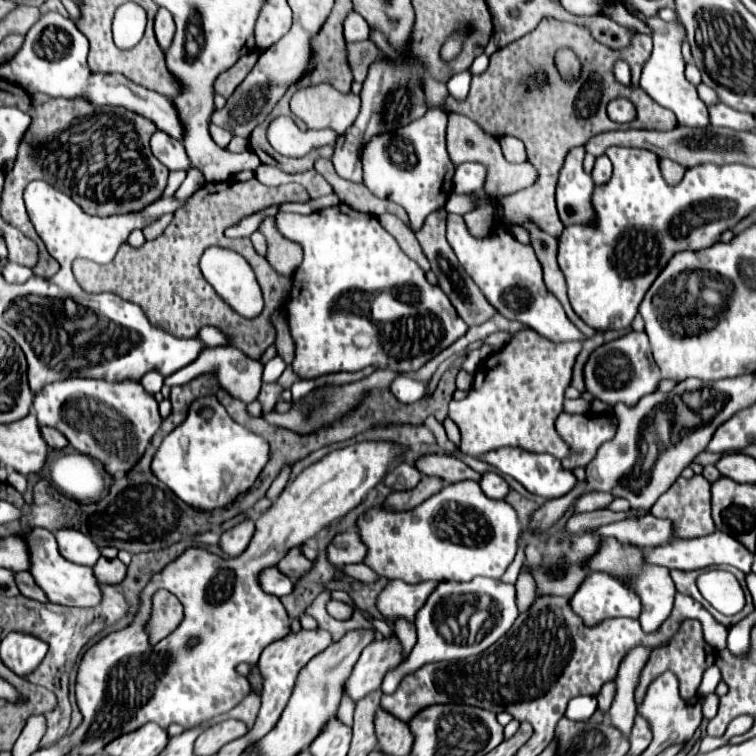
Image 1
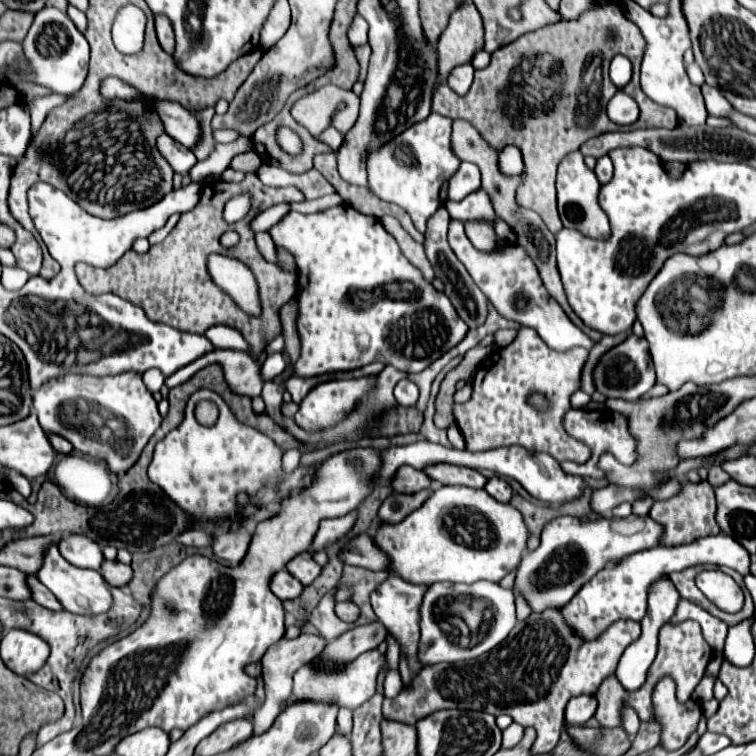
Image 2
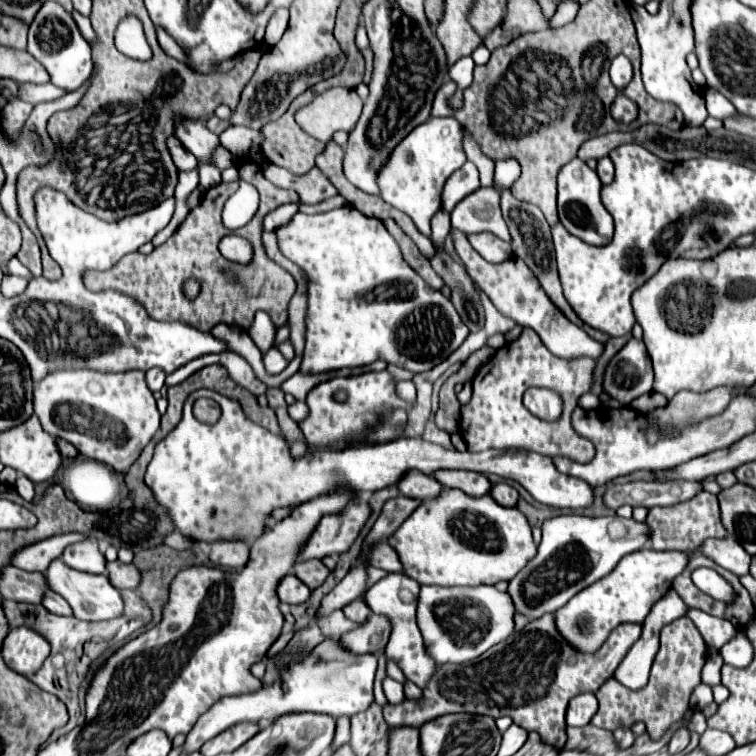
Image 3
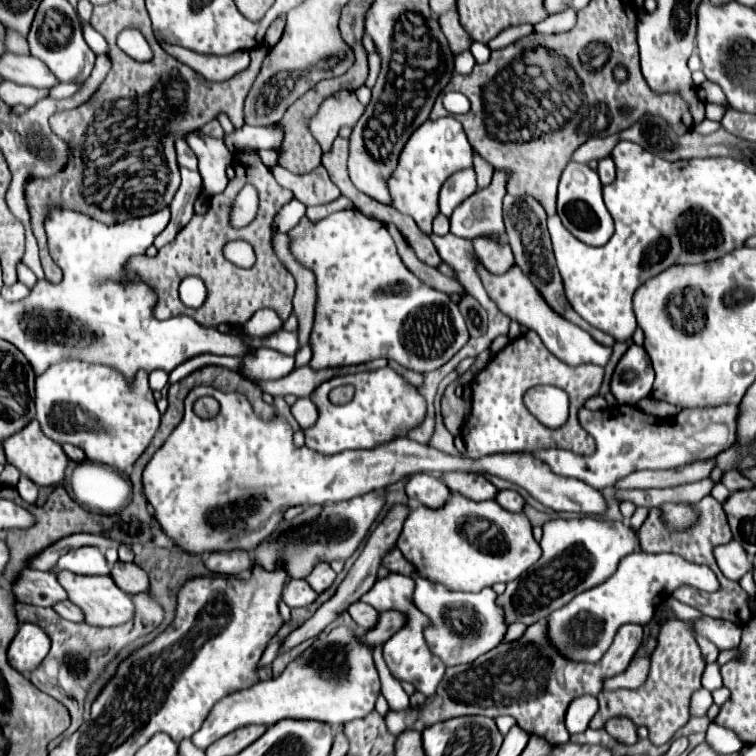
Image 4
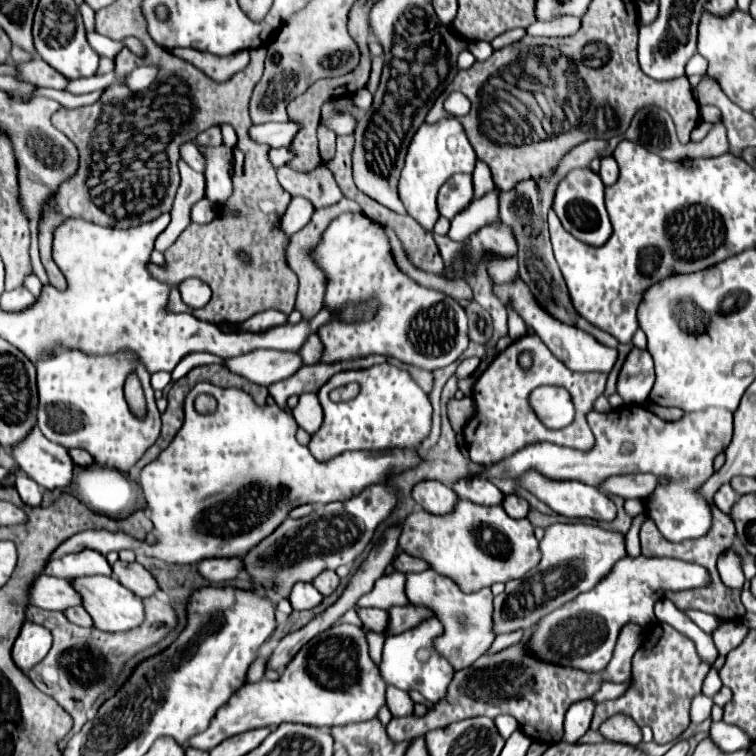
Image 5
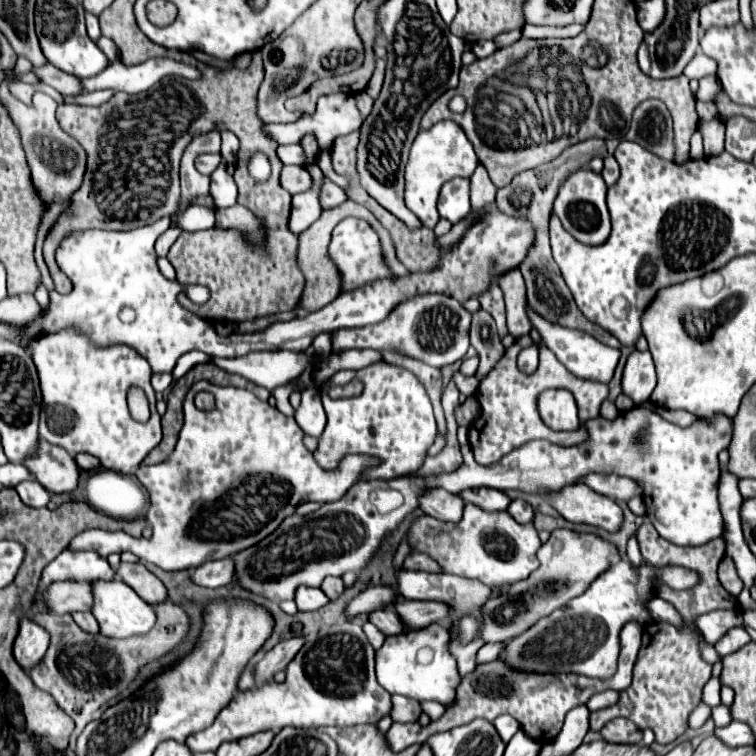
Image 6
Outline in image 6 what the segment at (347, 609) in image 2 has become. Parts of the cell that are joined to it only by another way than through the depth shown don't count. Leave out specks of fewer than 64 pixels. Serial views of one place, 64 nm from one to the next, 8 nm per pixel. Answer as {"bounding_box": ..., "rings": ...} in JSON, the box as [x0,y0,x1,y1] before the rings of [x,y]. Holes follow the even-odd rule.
{"bounding_box":[368,610,406,636],"rings":[[[374,610],[368,614],[368,620],[386,636],[392,636],[392,634],[402,634],[406,632],[404,624],[400,622],[400,618],[396,616],[394,610]]]}

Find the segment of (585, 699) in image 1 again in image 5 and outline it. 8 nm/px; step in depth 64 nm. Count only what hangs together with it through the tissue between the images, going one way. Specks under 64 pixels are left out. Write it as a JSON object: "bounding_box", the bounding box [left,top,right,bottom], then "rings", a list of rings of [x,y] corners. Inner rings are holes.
{"bounding_box":[564,698,596,742],"rings":[[[586,698],[584,702],[574,702],[568,712],[566,712],[566,720],[564,720],[564,742],[578,742],[580,736],[586,734],[586,730],[590,728],[590,720],[594,714],[596,702],[592,702],[592,698]]]}

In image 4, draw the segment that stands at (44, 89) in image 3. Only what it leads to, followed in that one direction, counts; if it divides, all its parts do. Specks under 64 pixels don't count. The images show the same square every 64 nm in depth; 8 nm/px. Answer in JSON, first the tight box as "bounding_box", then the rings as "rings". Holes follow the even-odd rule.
{"bounding_box":[48,84,82,100],"rings":[[[56,84],[56,86],[48,88],[48,98],[56,98],[56,100],[68,98],[68,96],[72,96],[74,92],[78,92],[80,86],[82,86],[82,84]]]}

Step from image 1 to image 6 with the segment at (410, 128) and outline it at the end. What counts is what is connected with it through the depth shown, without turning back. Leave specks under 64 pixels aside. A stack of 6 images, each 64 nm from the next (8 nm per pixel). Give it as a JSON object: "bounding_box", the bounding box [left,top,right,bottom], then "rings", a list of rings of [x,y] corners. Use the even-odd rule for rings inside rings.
{"bounding_box":[404,120,478,228],"rings":[[[442,120],[428,130],[420,130],[412,144],[408,166],[404,172],[404,186],[406,186],[404,200],[408,210],[412,210],[424,226],[434,228],[440,218],[436,210],[436,200],[438,200],[442,184],[454,176],[470,178],[476,166],[478,166],[478,158],[474,154],[474,148],[470,140],[466,138],[464,130],[456,122]]]}

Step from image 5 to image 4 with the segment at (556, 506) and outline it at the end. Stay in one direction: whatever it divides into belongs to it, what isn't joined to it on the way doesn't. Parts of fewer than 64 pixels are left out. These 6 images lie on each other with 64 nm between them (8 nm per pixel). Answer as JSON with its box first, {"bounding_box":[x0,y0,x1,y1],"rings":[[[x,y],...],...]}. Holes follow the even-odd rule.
{"bounding_box":[144,386,606,554],"rings":[[[198,386],[186,396],[186,414],[182,422],[174,428],[174,432],[168,436],[168,440],[154,452],[152,460],[144,468],[144,492],[154,508],[154,514],[164,530],[180,550],[202,554],[202,552],[216,552],[216,550],[254,550],[258,544],[262,544],[270,534],[278,528],[282,522],[282,514],[290,506],[312,506],[312,504],[326,504],[326,502],[342,502],[360,494],[368,494],[374,490],[386,490],[386,486],[396,484],[416,472],[452,472],[452,470],[464,470],[464,472],[482,472],[482,474],[494,474],[504,480],[510,480],[518,486],[522,486],[532,498],[542,502],[544,506],[556,510],[556,512],[578,512],[578,514],[600,514],[606,510],[606,502],[602,494],[588,486],[586,482],[576,482],[574,478],[560,478],[558,474],[552,474],[548,466],[538,462],[538,458],[532,458],[528,452],[516,452],[516,454],[490,454],[478,460],[472,460],[468,456],[452,456],[444,454],[442,450],[430,446],[430,444],[418,444],[410,438],[396,438],[384,446],[376,446],[372,450],[344,450],[334,456],[316,454],[314,450],[296,448],[292,442],[292,428],[290,424],[276,416],[272,422],[260,420],[248,400],[242,394],[236,392],[220,392],[212,386]],[[200,396],[214,396],[220,402],[218,416],[210,420],[202,420],[192,412],[192,404]]]}

